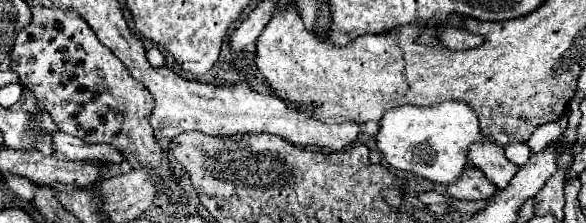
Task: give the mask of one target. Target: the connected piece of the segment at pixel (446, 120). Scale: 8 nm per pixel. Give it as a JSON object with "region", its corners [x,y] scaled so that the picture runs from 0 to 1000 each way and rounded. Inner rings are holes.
{"region":[[[758,453],[744,480],[686,471],[659,498],[648,543],[648,587],[638,614],[645,677],[666,749],[703,767],[713,794],[758,830],[775,821],[785,794],[785,776],[799,740],[795,686],[802,641],[819,623],[823,605],[812,507],[802,471],[785,453]]]}

